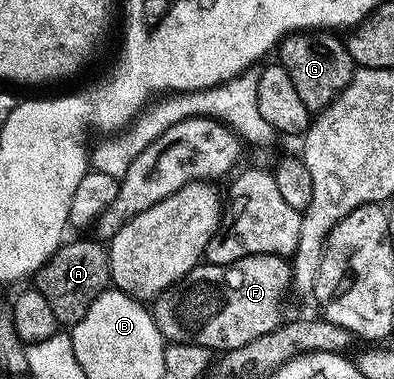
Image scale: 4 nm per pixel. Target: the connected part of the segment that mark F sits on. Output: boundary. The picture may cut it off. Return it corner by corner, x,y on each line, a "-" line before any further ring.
256,254
235,264
199,262
184,278
154,297
154,321
162,339
169,343
230,352
248,346
260,334
268,334
283,323
282,303
291,288
292,264
285,256

